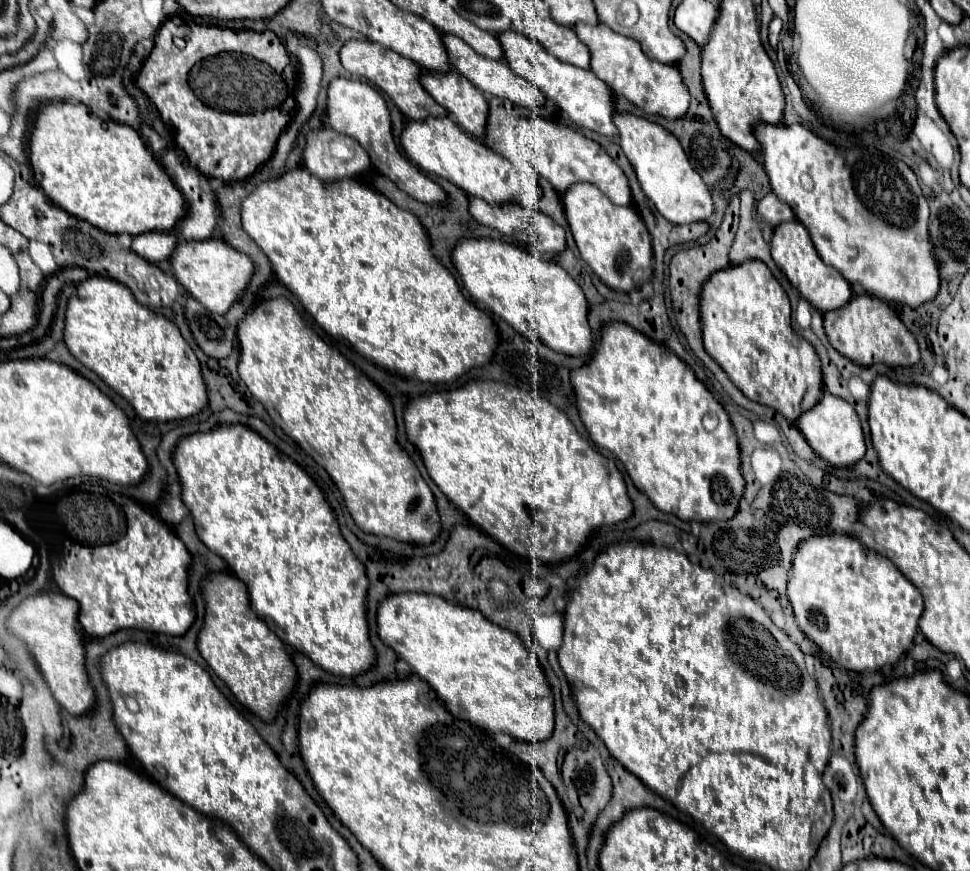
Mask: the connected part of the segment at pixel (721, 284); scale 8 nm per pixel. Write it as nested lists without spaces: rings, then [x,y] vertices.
[[[750,259],[714,271],[700,289],[700,329],[708,355],[752,401],[768,405],[796,421],[822,395],[822,371],[816,351],[792,331],[790,301],[766,263]]]

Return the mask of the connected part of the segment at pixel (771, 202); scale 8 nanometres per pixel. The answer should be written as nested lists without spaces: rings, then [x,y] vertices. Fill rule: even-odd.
[[[768,193],[756,207],[756,213],[758,213],[758,219],[770,223],[772,227],[784,223],[784,221],[790,221],[794,219],[794,213],[790,211],[790,207],[782,201],[776,199],[774,193]]]

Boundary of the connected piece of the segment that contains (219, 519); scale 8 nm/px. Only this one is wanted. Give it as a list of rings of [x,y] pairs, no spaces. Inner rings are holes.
[[[218,425],[206,433],[188,435],[178,441],[172,461],[180,477],[182,501],[192,513],[200,541],[220,555],[246,585],[252,611],[276,637],[308,655],[332,675],[352,677],[368,671],[376,653],[368,637],[368,625],[364,623],[366,569],[344,541],[314,479],[246,425]]]

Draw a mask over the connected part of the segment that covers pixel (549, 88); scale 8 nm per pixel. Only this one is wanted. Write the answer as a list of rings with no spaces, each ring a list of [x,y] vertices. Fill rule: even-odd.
[[[504,31],[502,35],[498,35],[498,41],[504,51],[504,61],[510,65],[510,69],[518,77],[534,83],[548,99],[552,99],[570,117],[574,125],[582,129],[590,129],[604,137],[618,135],[618,129],[614,127],[612,117],[610,117],[612,115],[612,93],[608,85],[600,81],[590,69],[566,65],[554,59],[552,55],[548,55],[540,43],[534,43],[514,31]]]

